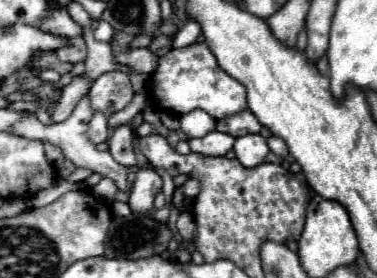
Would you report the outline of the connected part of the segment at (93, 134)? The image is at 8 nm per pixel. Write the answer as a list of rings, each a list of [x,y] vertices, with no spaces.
[[[94,111],[94,117],[88,125],[88,139],[92,143],[104,143],[108,137],[108,127],[106,127],[106,115],[102,115],[102,111]]]

